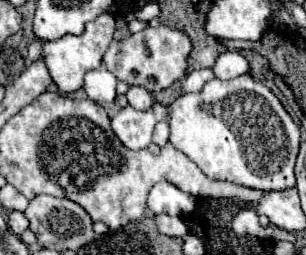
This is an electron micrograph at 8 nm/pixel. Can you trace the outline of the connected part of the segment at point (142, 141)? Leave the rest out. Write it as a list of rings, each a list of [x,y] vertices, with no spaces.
[[[154,104],[148,112],[138,112],[132,106],[126,106],[112,116],[110,124],[126,148],[142,150],[152,142],[152,130],[160,120],[168,120],[168,106]]]

